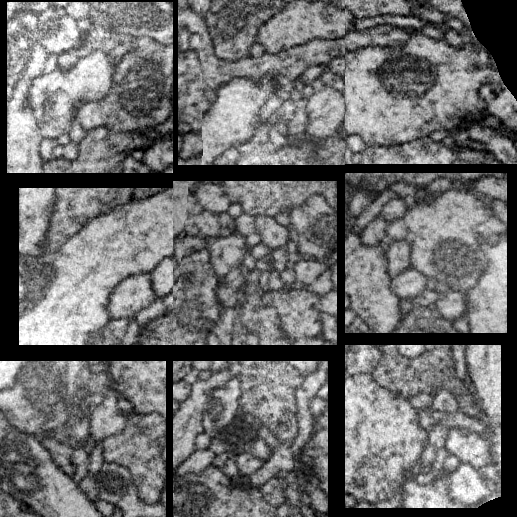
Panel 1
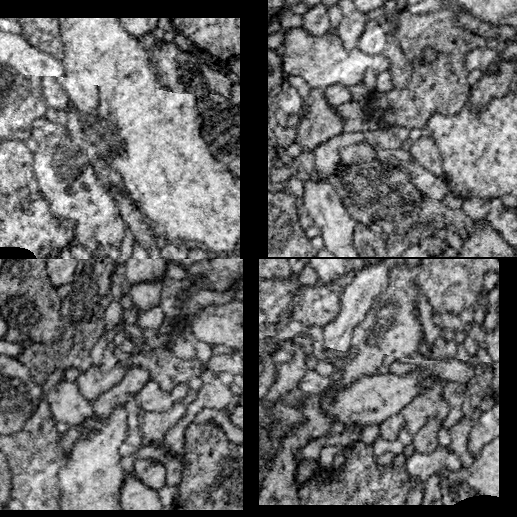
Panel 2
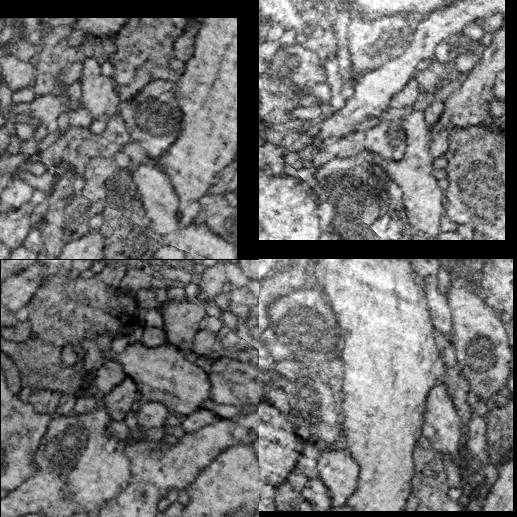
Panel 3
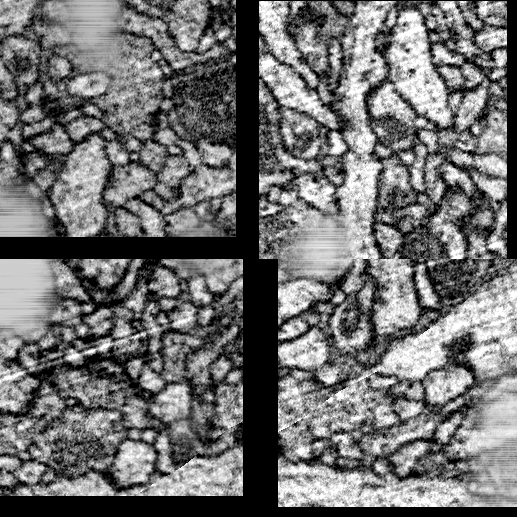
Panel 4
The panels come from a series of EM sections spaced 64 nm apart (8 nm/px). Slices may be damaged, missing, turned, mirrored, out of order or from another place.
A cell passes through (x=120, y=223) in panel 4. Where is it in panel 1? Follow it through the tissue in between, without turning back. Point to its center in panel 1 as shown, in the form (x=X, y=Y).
(x=272, y=234)

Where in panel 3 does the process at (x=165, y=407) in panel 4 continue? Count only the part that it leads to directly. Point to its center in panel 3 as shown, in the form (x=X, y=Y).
(x=98, y=90)

